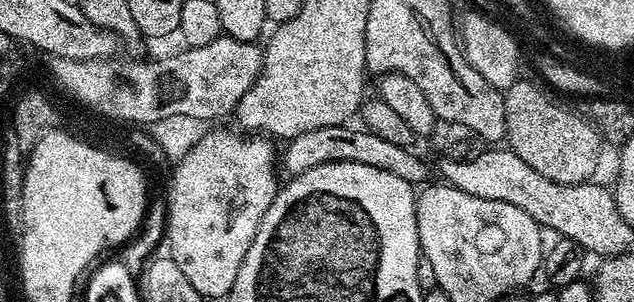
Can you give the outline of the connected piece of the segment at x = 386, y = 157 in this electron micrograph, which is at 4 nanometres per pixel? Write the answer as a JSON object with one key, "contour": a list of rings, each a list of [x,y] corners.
{"contour":[[[352,125],[328,126],[327,128],[315,128],[315,132],[303,132],[299,136],[288,139],[284,143],[283,149],[279,154],[279,166],[282,171],[286,170],[286,175],[296,176],[315,168],[319,164],[328,162],[354,162],[355,164],[371,164],[371,168],[383,168],[383,172],[391,172],[391,176],[399,176],[399,180],[407,180],[411,184],[425,184],[430,181],[429,166],[414,151],[407,146],[391,144],[388,140],[382,140],[380,136],[375,136],[370,130],[356,128],[352,130]]]}

